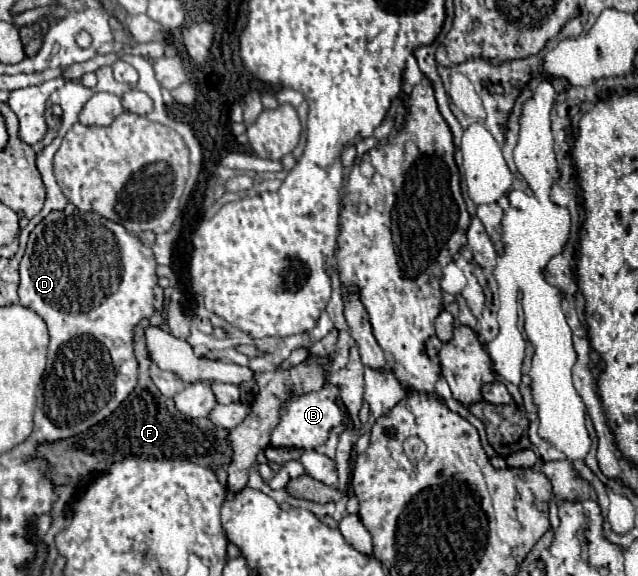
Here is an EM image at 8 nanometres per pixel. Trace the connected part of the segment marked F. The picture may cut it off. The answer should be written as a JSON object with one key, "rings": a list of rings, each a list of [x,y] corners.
{"rings":[[[142,361],[140,363],[140,375],[138,375],[138,385],[136,389],[122,401],[122,405],[104,421],[100,421],[98,425],[90,427],[88,431],[76,435],[76,437],[70,437],[70,439],[62,439],[58,443],[44,443],[38,447],[38,455],[44,457],[52,469],[48,471],[50,479],[56,483],[56,485],[66,485],[70,483],[70,479],[74,479],[78,483],[78,479],[86,477],[86,473],[102,473],[106,471],[110,465],[122,461],[122,459],[128,459],[128,457],[144,457],[144,459],[186,459],[186,461],[192,461],[192,463],[198,463],[202,467],[208,467],[212,471],[228,465],[232,461],[232,447],[228,443],[228,429],[222,429],[222,427],[216,427],[212,425],[210,421],[202,419],[202,425],[190,417],[186,417],[184,413],[180,413],[174,405],[172,399],[166,399],[158,389],[156,385],[152,383],[150,379],[150,361]]]}

